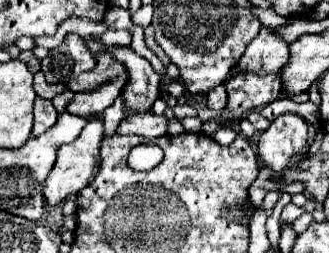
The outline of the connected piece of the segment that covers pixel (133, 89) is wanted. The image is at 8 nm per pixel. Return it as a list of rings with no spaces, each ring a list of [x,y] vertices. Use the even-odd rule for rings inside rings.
[[[90,37],[84,39],[86,47],[90,53],[108,53],[128,69],[128,83],[122,91],[122,97],[126,105],[130,105],[130,113],[144,113],[156,97],[146,97],[146,95],[158,95],[160,87],[160,75],[154,71],[150,61],[140,57],[132,47],[118,47],[118,45],[102,45]]]

